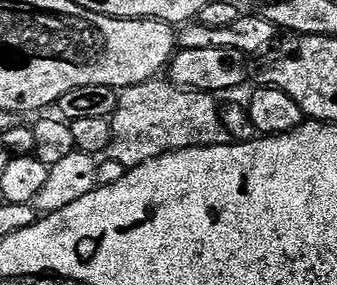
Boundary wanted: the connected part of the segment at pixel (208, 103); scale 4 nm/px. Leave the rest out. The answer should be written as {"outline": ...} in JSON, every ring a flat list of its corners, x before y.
{"outline":[[153,78,123,89,116,101,116,111,110,117,112,141,107,155,127,170,162,154,229,143,222,108,219,103,216,105,216,100,213,93,177,88,164,78]]}

